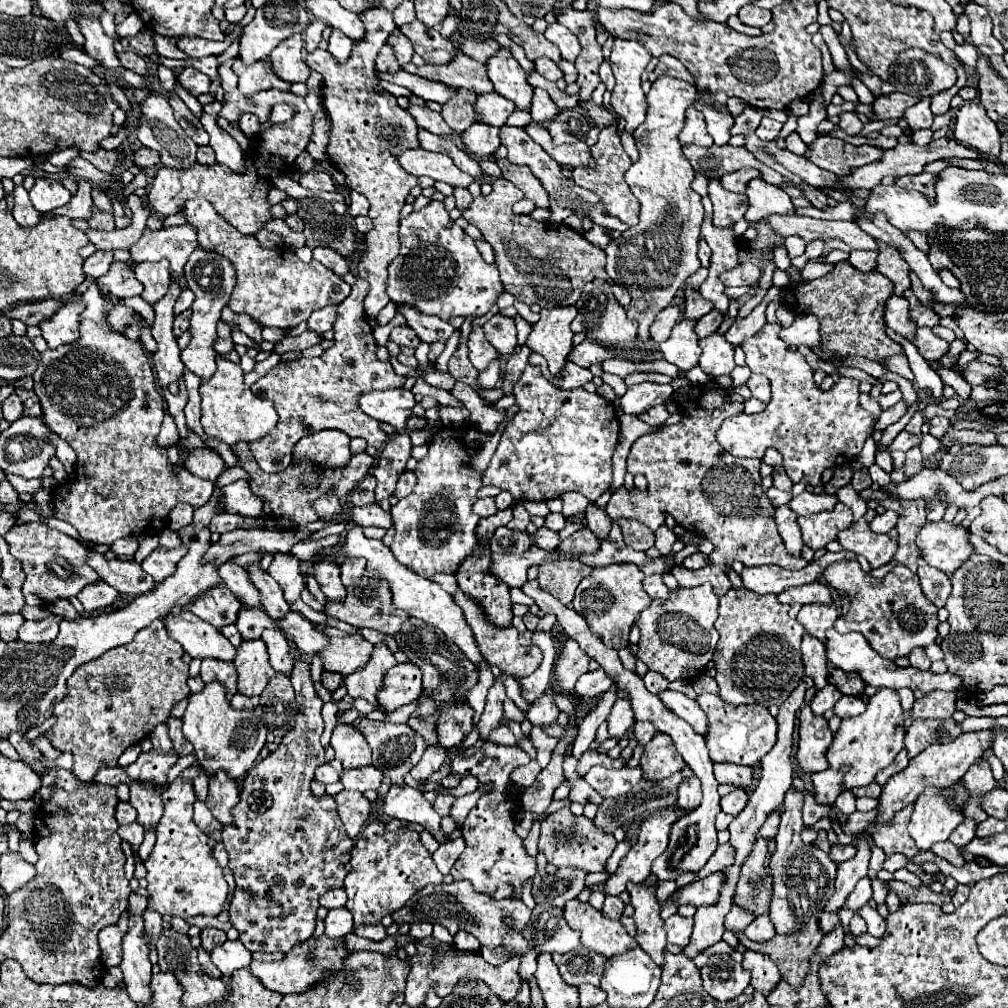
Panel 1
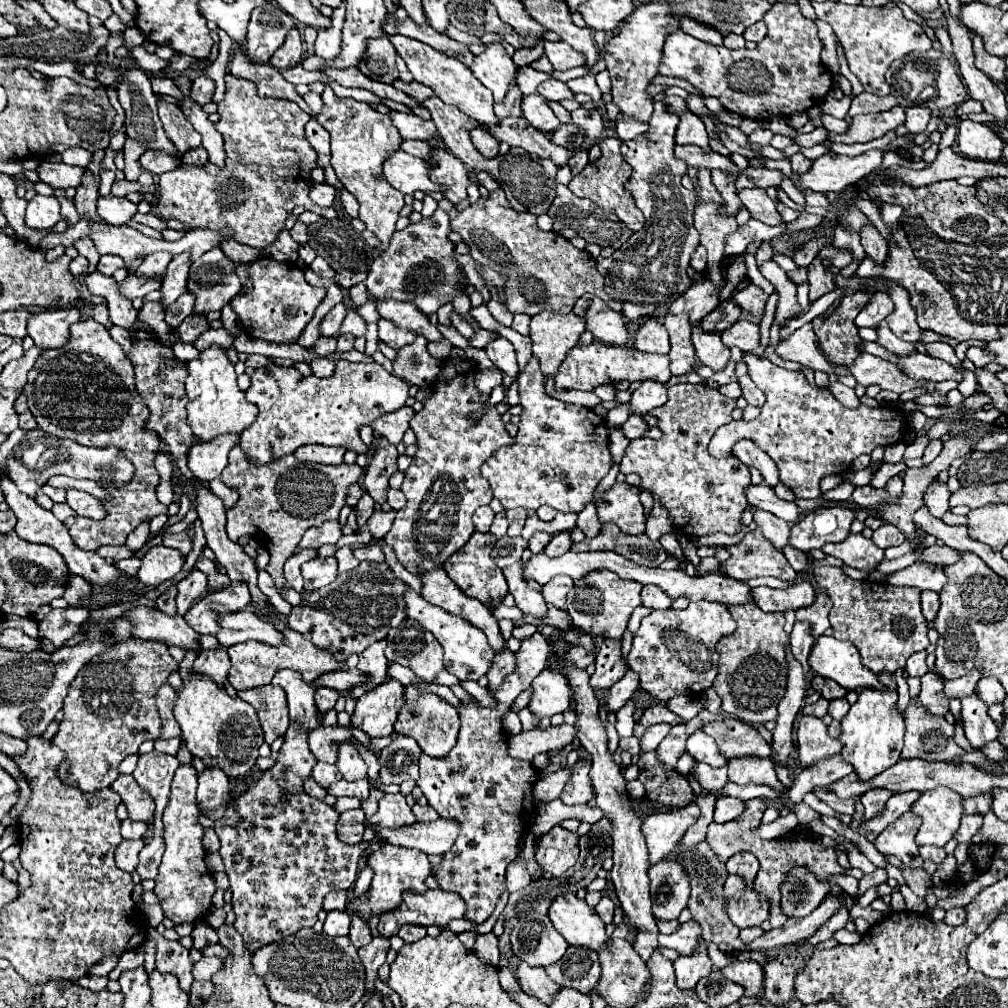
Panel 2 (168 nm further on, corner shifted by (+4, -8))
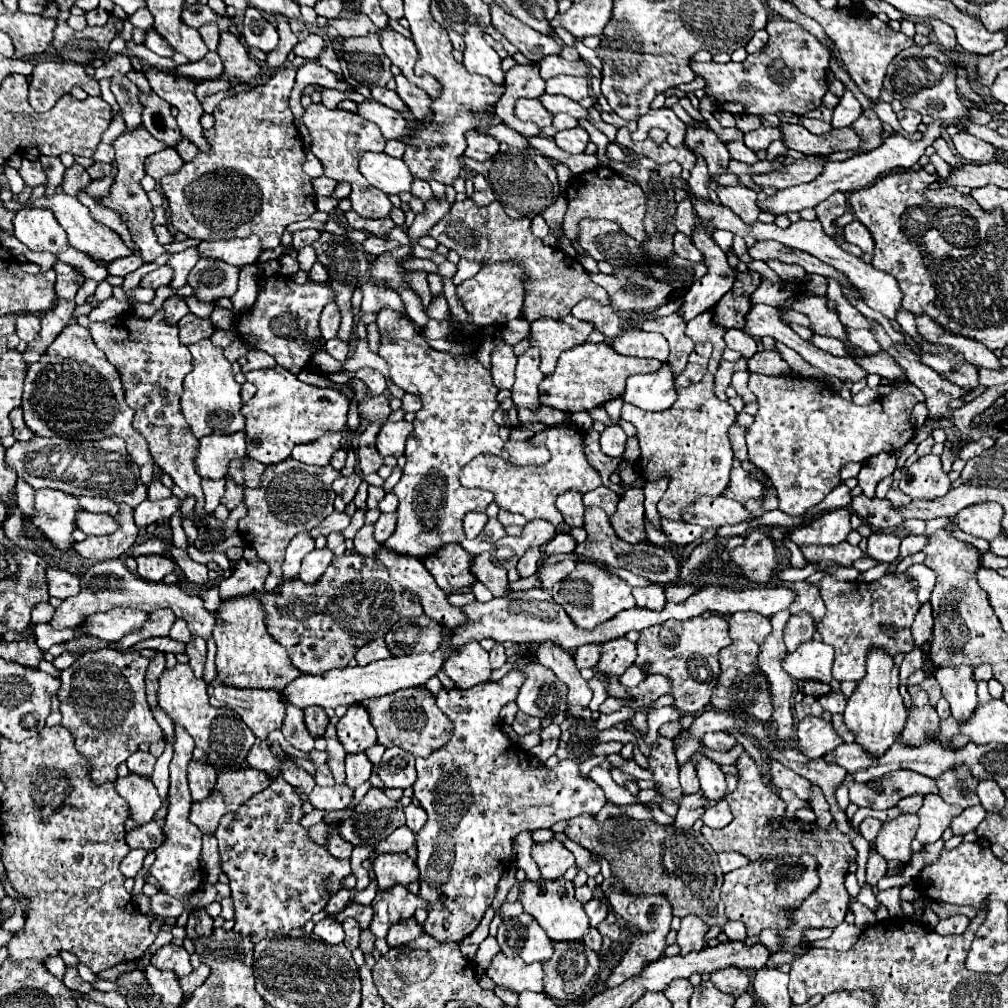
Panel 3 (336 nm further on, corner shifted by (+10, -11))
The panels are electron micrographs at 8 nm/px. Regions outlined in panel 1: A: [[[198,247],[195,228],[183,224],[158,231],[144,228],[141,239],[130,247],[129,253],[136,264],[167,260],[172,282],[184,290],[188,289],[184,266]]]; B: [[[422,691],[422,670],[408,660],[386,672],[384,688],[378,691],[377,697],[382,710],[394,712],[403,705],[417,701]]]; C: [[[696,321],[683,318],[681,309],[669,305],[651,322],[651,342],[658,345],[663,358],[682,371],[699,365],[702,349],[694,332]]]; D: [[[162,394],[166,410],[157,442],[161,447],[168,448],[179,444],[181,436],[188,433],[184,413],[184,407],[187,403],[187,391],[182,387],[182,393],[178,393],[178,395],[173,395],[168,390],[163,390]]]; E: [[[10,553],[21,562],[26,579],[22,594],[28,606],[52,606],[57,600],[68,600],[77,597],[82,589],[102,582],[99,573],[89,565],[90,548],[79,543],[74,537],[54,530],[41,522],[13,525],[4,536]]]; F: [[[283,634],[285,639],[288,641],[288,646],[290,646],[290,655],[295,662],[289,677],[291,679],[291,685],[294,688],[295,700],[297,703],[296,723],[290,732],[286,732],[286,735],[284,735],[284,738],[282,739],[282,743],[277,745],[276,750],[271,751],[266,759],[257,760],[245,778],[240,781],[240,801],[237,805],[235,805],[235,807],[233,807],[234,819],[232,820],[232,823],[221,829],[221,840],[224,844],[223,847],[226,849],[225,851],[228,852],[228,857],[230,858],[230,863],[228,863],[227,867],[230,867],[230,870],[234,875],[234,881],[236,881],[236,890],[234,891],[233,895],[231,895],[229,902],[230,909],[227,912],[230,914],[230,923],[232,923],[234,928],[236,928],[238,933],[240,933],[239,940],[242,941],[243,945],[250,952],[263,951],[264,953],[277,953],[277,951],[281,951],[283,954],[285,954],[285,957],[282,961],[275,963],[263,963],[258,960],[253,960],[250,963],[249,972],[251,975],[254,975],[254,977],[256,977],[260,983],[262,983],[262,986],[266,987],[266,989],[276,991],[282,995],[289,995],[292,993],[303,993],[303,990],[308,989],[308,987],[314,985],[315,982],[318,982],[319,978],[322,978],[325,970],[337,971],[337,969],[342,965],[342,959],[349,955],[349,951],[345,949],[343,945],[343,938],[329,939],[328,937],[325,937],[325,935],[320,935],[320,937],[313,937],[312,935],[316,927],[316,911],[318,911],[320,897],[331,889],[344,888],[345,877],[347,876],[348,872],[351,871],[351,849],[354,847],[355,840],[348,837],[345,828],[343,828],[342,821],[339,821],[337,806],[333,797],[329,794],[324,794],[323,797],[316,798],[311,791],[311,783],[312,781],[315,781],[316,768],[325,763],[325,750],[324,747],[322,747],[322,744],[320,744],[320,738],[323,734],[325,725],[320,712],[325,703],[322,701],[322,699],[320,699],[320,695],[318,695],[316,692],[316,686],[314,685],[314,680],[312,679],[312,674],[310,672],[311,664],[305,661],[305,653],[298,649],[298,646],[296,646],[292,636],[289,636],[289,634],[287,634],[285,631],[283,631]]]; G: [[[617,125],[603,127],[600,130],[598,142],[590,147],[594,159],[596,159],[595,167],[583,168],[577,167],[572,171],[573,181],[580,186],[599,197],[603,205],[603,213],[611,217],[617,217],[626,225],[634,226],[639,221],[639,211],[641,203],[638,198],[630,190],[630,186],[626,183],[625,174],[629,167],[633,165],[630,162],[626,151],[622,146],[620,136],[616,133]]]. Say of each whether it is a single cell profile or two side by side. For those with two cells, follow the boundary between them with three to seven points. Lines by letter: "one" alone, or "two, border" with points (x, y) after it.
A: one
B: one
C: two, border (682, 317), (672, 327), (669, 335), (658, 345)
D: two, border (166, 408), (173, 417), (180, 436)
E: one
F: two, border (312, 937), (310, 936), (284, 953)
G: one

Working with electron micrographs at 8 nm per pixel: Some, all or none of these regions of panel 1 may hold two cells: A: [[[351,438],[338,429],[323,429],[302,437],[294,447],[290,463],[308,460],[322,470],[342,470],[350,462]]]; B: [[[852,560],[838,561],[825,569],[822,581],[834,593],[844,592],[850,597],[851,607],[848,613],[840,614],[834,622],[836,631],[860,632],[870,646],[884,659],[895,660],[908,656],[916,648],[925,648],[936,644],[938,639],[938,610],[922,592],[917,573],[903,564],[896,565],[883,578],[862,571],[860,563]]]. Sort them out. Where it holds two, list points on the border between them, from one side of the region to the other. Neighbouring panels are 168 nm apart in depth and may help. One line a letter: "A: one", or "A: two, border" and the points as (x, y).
A: one
B: one

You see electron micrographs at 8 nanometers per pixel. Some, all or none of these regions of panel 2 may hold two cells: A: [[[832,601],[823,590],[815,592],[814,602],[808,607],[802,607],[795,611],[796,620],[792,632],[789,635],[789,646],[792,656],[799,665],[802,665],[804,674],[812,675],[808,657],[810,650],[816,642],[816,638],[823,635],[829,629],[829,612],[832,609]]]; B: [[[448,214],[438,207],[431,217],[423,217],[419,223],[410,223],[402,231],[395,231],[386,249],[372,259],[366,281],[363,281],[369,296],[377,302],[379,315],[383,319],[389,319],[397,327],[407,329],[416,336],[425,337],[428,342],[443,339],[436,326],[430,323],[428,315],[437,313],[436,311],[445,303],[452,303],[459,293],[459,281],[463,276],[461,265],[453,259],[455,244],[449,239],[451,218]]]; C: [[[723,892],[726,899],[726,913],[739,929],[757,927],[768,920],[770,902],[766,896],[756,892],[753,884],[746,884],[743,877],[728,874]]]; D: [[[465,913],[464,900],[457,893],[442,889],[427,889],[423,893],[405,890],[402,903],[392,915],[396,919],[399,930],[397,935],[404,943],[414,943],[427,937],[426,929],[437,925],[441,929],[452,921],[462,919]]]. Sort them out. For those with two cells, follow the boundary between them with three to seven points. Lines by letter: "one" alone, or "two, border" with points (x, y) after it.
A: two, border (797, 621), (806, 620), (810, 624), (811, 634), (815, 638)
B: two, border (377, 302), (387, 297), (407, 300), (427, 316)
C: one
D: two, border (398, 927), (408, 923), (422, 924), (426, 928)

